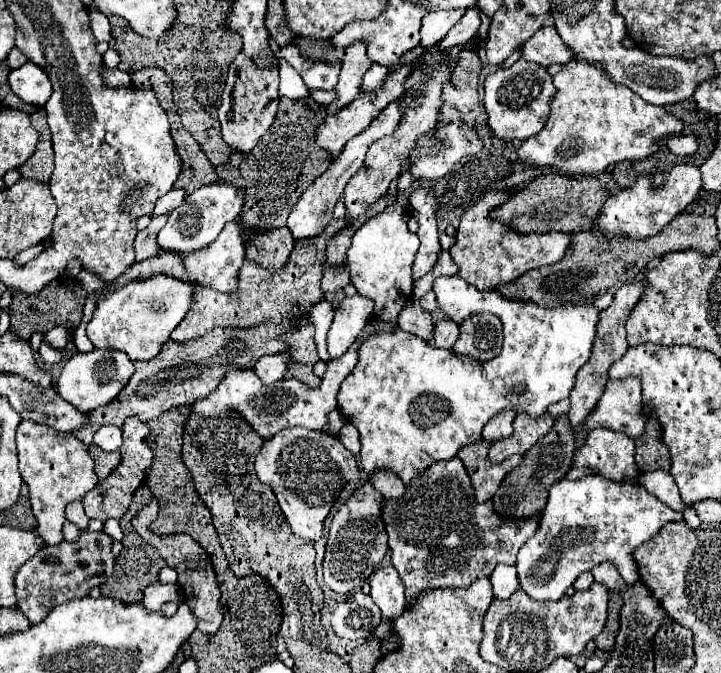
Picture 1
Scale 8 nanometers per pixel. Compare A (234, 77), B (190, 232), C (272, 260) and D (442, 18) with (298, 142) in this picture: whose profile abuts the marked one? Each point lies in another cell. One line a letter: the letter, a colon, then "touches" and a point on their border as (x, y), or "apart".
A: touches (266, 131)
B: touches (242, 207)
C: touches (262, 230)
D: apart

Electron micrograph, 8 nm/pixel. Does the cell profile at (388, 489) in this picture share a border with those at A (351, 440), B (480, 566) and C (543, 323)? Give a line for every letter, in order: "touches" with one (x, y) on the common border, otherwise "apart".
A: apart
B: touches (397, 498)
C: touches (394, 472)

